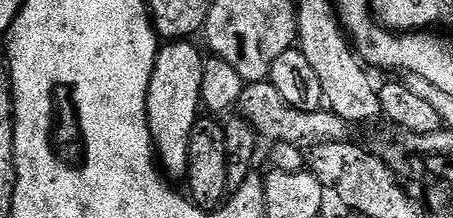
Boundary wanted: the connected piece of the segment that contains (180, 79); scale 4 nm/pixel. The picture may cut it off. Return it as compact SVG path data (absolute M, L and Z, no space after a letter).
M169 41L158 50L155 69L151 73L147 89L147 121L159 166L173 181L184 180L189 168L191 129L195 129L202 110L201 90L205 61L206 56L201 55L193 41Z

